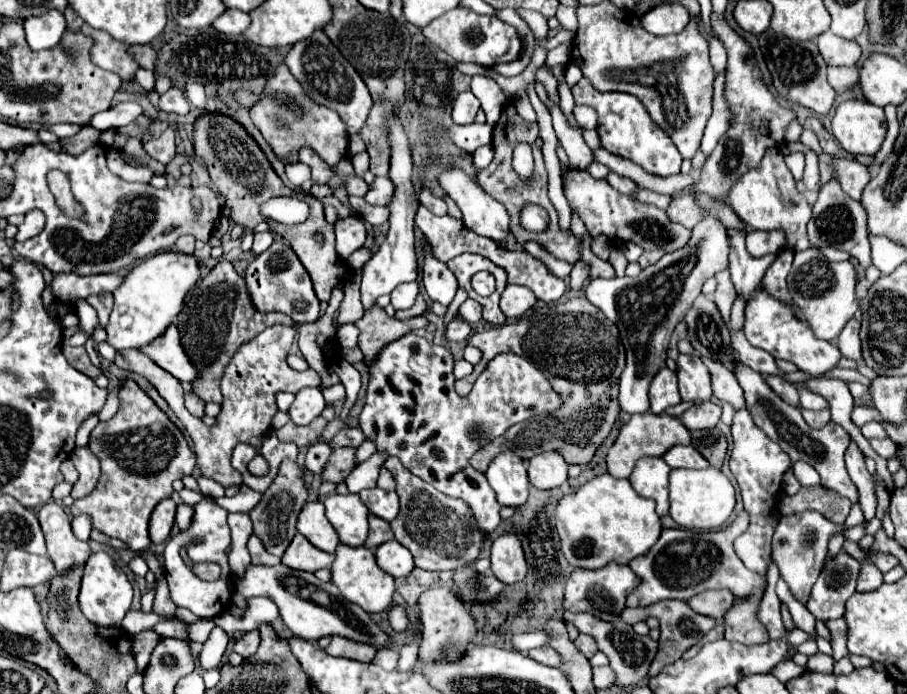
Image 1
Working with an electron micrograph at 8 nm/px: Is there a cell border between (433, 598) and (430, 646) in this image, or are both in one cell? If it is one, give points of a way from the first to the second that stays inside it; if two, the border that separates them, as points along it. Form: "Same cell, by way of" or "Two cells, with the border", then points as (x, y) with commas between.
Same cell, by way of (430, 622)

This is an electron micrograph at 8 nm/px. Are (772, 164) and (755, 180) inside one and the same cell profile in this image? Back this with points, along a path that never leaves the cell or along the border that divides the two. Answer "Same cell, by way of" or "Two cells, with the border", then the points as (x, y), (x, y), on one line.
Same cell, by way of (765, 174)

